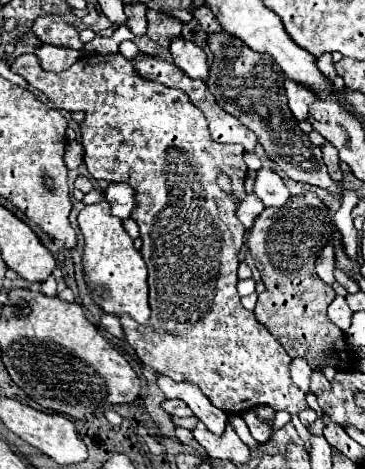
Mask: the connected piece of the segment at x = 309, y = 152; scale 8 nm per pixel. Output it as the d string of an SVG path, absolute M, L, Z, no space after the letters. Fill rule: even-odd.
M227 31L211 33L207 37L207 45L213 53L213 61L209 65L209 77L205 83L215 95L217 103L257 135L259 145L265 149L267 157L277 167L281 167L289 179L327 189L333 197L339 197L341 185L331 181L321 157L321 149L315 147L307 139L307 133L297 127L297 121L287 107L287 97L283 91L285 75L271 55L253 51L239 37L233 37ZM255 107L267 107L267 117L255 113Z

